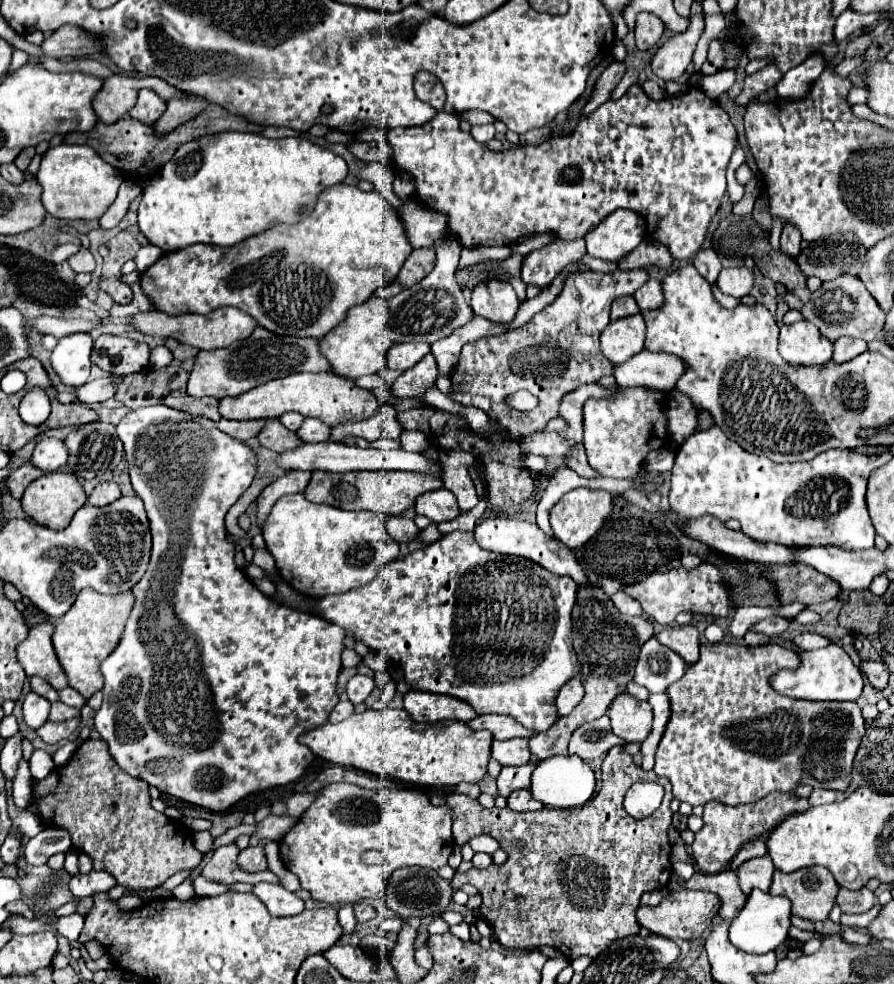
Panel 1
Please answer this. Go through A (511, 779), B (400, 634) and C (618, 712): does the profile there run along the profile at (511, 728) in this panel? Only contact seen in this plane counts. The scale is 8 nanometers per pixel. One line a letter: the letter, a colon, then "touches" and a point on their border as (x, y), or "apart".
A: apart
B: touches (509, 716)
C: apart

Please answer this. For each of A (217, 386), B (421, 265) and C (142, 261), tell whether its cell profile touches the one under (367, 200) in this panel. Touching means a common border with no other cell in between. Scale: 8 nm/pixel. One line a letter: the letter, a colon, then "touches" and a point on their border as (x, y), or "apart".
A: touches (287, 335)
B: touches (396, 275)
C: touches (152, 264)

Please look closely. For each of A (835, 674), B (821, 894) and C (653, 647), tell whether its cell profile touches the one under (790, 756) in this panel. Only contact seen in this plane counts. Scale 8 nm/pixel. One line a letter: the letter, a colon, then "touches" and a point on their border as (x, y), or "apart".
A: touches (799, 698)
B: apart
C: touches (678, 679)

